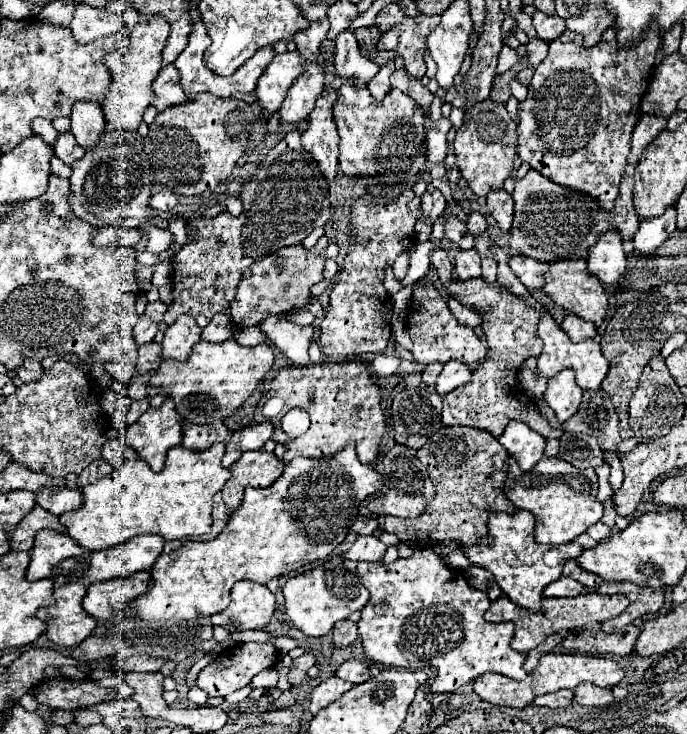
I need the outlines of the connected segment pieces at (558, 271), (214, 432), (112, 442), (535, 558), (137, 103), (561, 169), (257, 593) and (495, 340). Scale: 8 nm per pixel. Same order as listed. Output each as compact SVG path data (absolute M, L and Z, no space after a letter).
M577 258L577 260L561 260L561 262L553 262L549 266L549 272L547 272L547 284L545 284L545 294L551 296L551 300L559 306L563 306L567 312L575 314L575 316L581 316L581 318L589 318L589 320L595 320L597 324L603 324L605 320L605 314L607 314L607 308L609 308L609 302L607 302L607 292L601 284L601 280L597 280L597 276L589 274L587 270L587 264L583 258Z
M223 422L199 426L199 424L183 424L183 446L189 450L207 450L215 442L225 442L229 430Z
M109 438L103 448L101 448L101 456L113 466L113 468L121 468L125 460L135 460L137 452L133 448L127 446L127 442L123 438Z
M517 510L515 514L491 514L489 516L489 542L485 548L479 546L467 546L465 552L469 560L475 566L481 566L489 570L505 596L509 596L515 604L529 608L531 612L539 612L541 600L543 600L543 588L557 580L563 572L563 564L573 558L575 554L581 556L583 546L577 544L577 548L565 544L565 546L541 546L533 540L533 528L535 520L533 514L527 510Z
M141 16L135 24L135 30L131 32L129 44L125 48L119 48L105 56L105 66L111 72L111 86L109 94L103 100L103 114L109 124L113 124L119 130L135 132L143 120L143 112L153 102L153 80L157 78L157 72L163 68L161 64L161 50L169 36L169 24L165 18L159 16Z
M651 24L643 31L639 48L639 60L643 72L621 72L619 70L619 46L615 38L615 28L609 28L603 32L601 42L593 48L585 48L581 36L577 32L565 30L557 40L549 44L547 58L535 68L535 74L529 84L529 94L523 102L519 102L517 112L517 132L519 132L519 144L517 154L523 162L529 162L533 170L541 172L549 180L581 190L595 200L601 202L603 210L613 210L615 200L619 196L619 184L625 176L629 148L631 148L631 132L637 120L641 118L641 98L649 88L649 80L653 74L655 64L655 52L659 48L659 30L657 24Z
M237 582L231 590L231 604L215 614L211 622L229 632L263 630L275 612L275 594L255 582Z
M435 248L431 252L431 264L451 296L461 300L461 304L485 314L483 332L487 336L489 350L493 350L491 356L485 358L483 364L475 368L469 384L443 396L443 410L441 410L443 424L483 428L483 430L489 430L493 436L501 436L509 420L519 420L531 426L543 438L561 438L563 432L551 428L549 422L539 414L537 406L521 392L521 388L517 388L519 366L529 356L539 356L543 350L543 342L537 336L537 324L539 324L539 318L545 314L551 314L551 310L549 308L535 310L533 306L527 306L525 300L521 300L521 296L513 296L505 286L497 282L487 284L483 278L475 278L469 282L451 282L451 264L447 264L447 250L443 248Z

